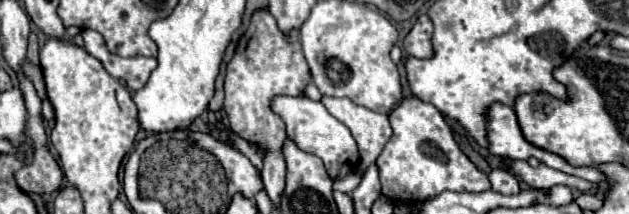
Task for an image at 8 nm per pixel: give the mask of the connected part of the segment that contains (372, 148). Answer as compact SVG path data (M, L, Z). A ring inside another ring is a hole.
M324 96L322 102L334 118L338 118L342 124L350 128L360 150L360 168L366 170L380 156L384 144L392 136L388 116L370 112L368 108L362 108L346 98Z

